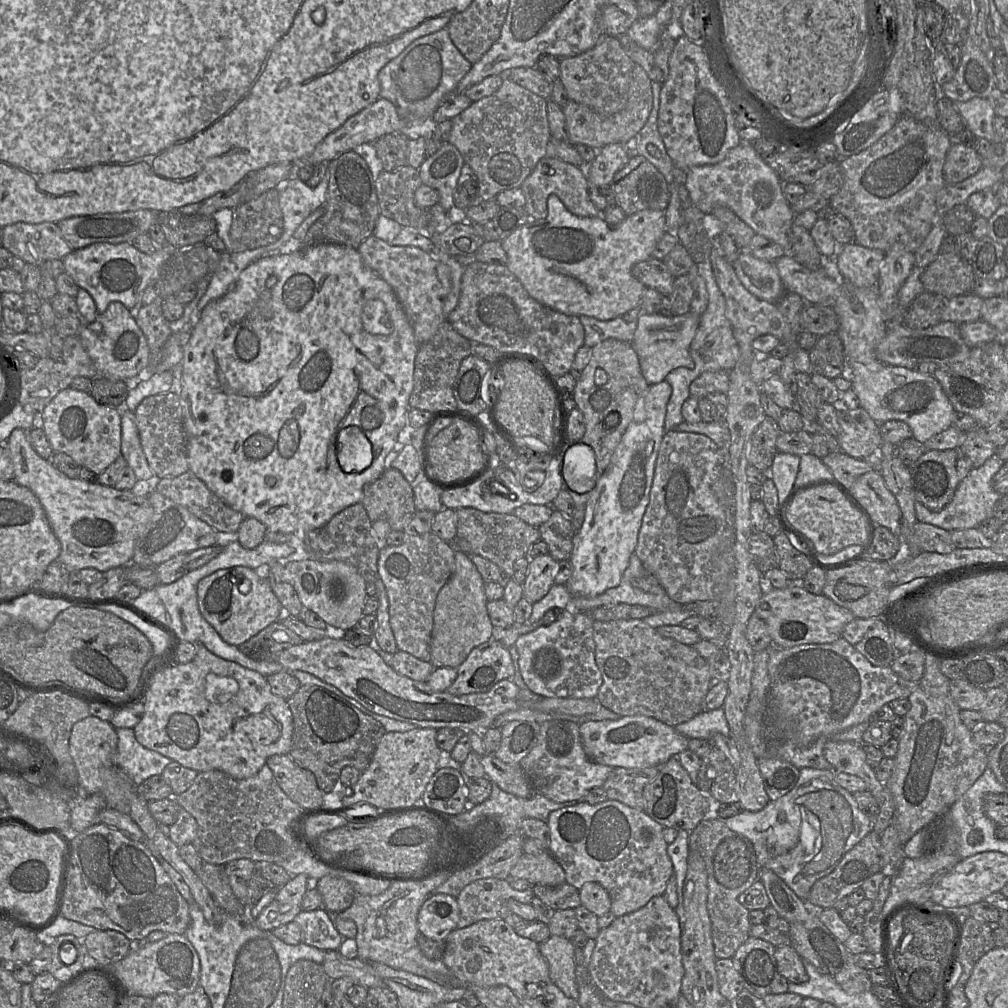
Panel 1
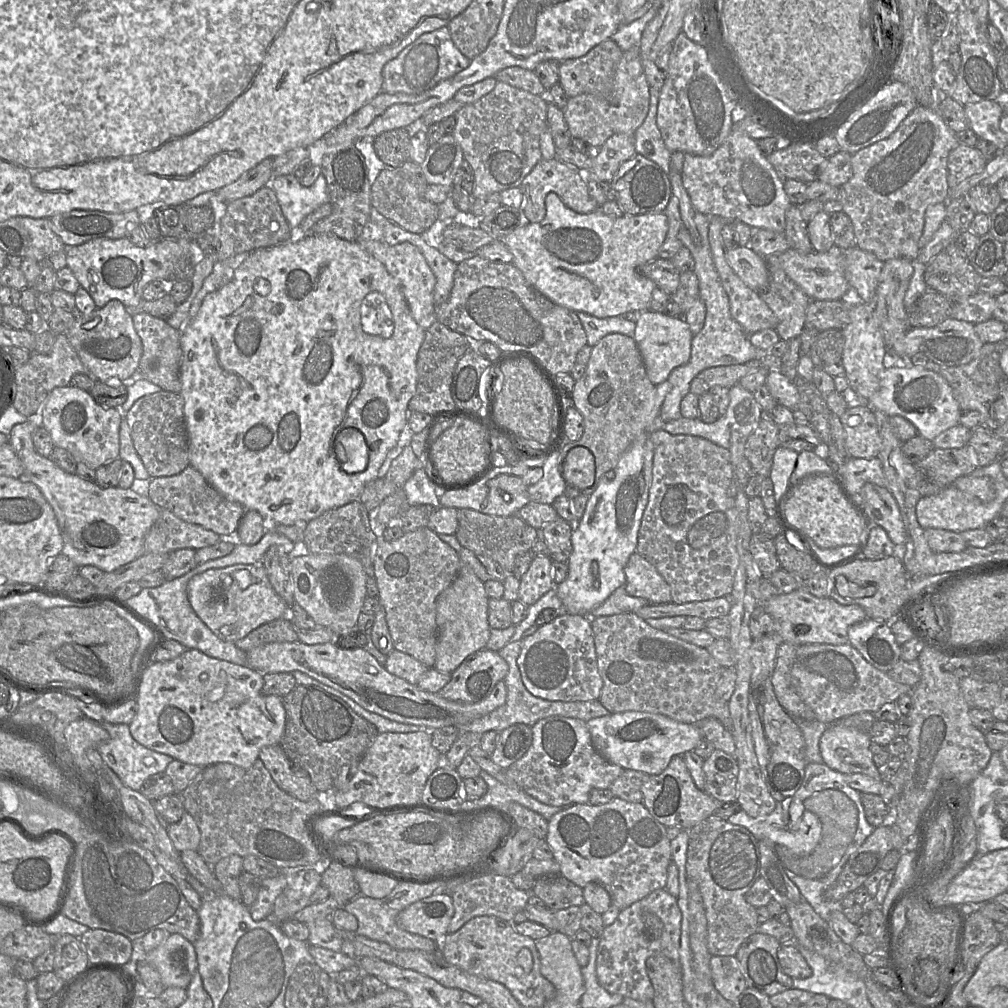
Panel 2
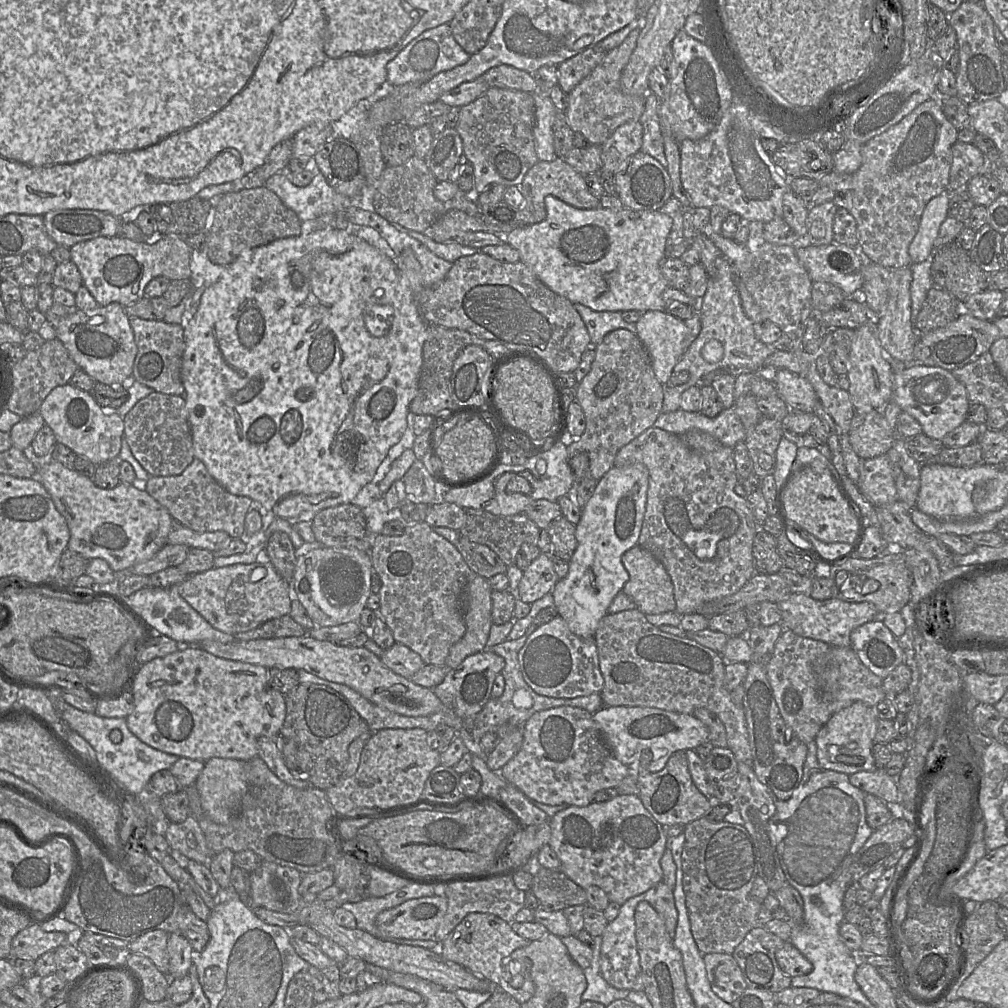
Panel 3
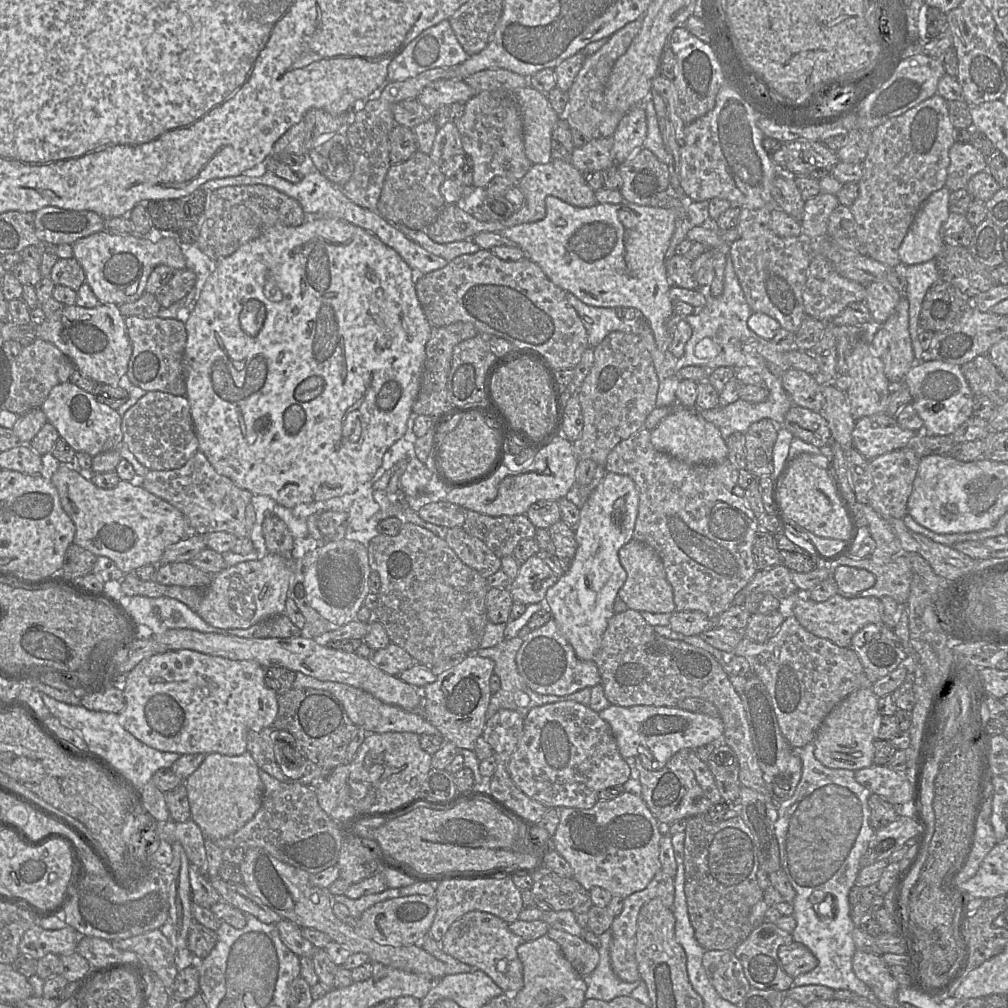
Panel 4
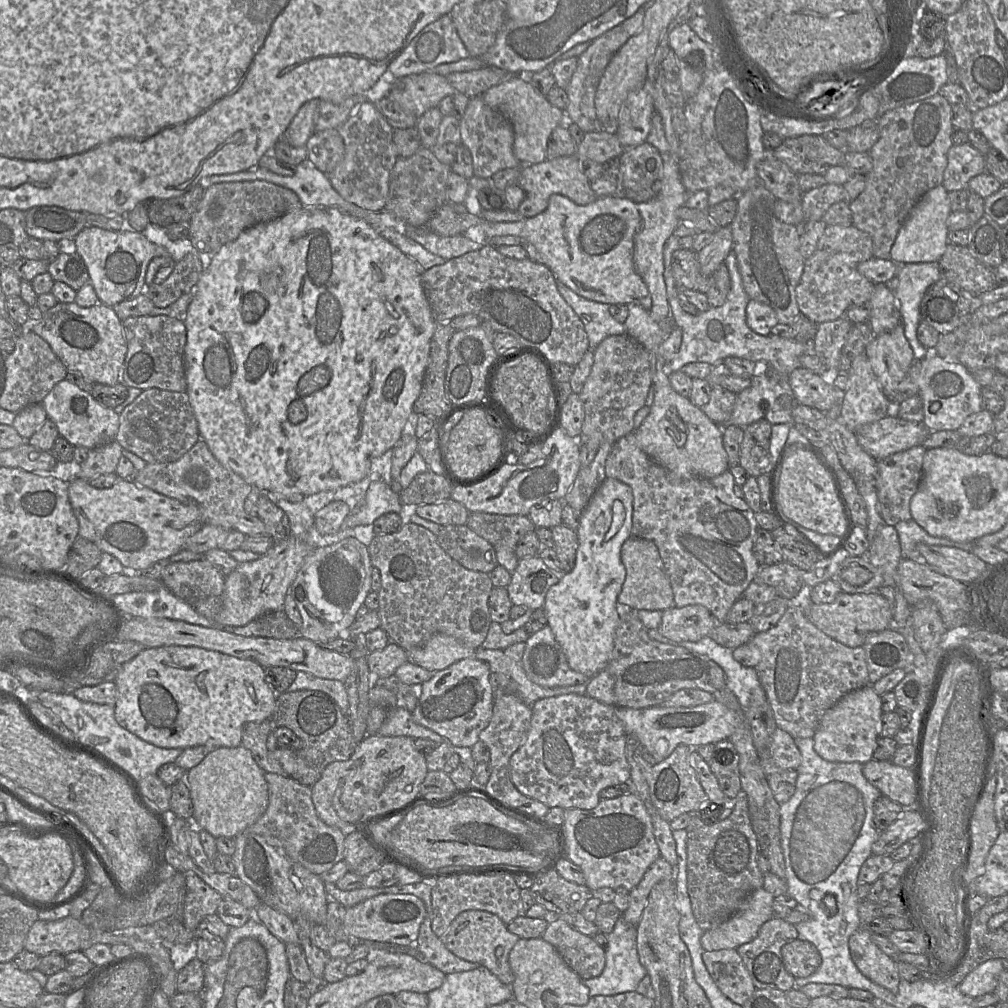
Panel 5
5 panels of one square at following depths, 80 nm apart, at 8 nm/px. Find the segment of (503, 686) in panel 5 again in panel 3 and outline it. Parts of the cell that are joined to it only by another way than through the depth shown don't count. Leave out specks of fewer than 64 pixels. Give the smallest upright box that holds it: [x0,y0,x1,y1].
[476,636,604,728]

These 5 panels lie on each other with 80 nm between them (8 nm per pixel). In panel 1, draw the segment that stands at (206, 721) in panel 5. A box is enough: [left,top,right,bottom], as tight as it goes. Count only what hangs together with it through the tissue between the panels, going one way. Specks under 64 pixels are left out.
[133,643,294,779]

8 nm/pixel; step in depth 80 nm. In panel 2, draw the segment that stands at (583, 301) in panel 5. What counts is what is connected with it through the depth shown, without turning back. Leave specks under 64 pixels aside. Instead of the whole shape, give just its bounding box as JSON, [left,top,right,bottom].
[576,312,636,347]

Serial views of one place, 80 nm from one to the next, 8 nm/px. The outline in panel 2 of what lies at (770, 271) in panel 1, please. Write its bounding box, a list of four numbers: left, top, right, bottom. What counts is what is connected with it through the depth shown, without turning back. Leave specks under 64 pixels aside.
[726,246,769,293]

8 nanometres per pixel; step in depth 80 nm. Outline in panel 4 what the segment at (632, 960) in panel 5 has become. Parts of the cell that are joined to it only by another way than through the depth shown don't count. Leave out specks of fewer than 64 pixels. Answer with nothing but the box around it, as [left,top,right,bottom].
[582,929,642,1001]

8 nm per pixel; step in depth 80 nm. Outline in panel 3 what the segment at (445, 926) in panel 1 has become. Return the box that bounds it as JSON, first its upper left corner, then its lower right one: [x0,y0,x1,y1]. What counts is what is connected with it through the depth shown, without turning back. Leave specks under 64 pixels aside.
[376,894,447,940]

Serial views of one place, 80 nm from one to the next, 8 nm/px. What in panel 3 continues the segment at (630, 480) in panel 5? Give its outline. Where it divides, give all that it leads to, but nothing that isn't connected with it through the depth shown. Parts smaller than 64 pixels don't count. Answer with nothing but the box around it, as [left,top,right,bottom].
[613,427,760,615]

